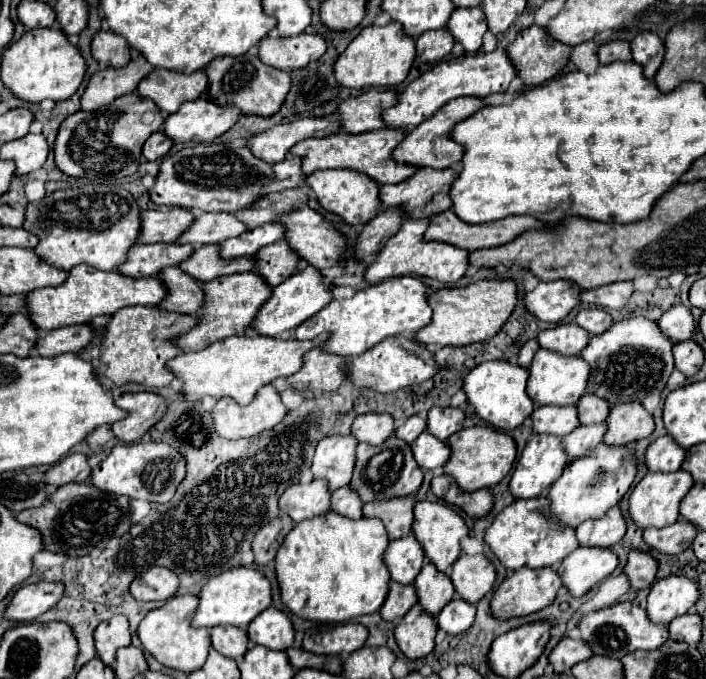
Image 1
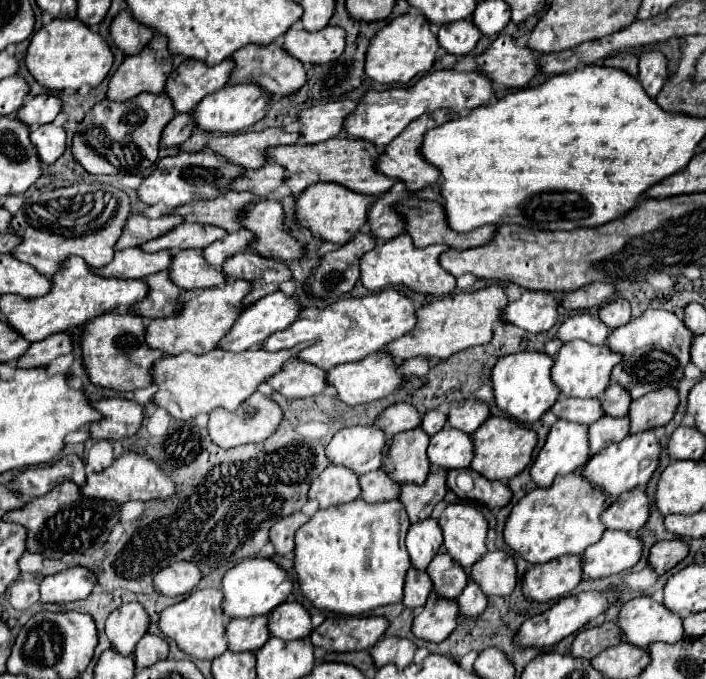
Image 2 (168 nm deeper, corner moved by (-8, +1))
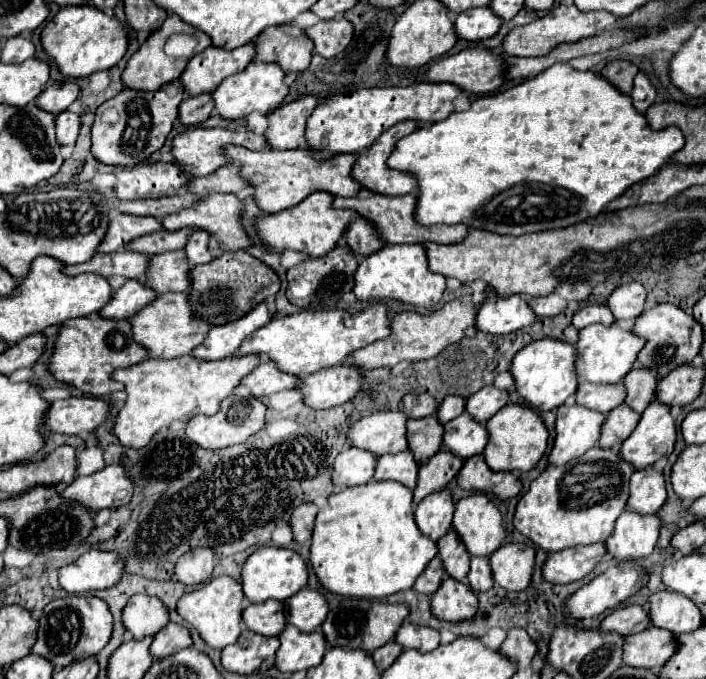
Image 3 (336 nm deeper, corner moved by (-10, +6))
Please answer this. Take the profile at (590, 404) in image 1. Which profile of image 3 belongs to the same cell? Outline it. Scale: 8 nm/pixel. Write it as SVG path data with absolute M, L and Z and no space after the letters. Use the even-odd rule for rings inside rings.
M633 368L623 382L627 388L625 404L641 414L653 402L659 378L649 368Z

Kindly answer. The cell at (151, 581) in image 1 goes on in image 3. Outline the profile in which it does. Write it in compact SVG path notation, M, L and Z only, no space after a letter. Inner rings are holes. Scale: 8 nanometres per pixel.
M195 548L183 554L175 566L175 576L183 584L207 582L215 568L215 552L211 548Z

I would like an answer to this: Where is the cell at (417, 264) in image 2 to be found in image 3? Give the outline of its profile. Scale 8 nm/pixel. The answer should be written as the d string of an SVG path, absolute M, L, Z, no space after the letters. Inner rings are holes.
M387 244L379 252L363 258L355 272L353 294L359 302L397 300L415 308L433 310L445 292L445 276L431 274L423 246L419 244Z

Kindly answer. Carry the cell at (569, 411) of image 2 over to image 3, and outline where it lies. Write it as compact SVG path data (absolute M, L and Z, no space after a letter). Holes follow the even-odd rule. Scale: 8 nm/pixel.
M581 382L577 388L577 394L575 394L575 400L577 400L577 404L583 404L591 410L607 414L613 408L617 408L619 404L623 404L625 396L627 394L625 394L623 382L619 382L619 384L587 384L587 382Z

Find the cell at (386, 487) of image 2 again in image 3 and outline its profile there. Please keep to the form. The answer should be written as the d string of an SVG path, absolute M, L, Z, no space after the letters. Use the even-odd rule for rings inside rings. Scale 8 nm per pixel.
M409 450L379 456L373 478L375 480L395 480L413 490L417 486L417 466L419 464Z

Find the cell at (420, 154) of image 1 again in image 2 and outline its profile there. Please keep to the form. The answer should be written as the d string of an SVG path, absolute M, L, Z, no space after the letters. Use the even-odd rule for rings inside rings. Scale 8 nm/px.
M437 109L437 113L425 113L425 115L421 115L417 121L413 121L413 123L409 125L409 129L405 129L405 133L401 133L399 137L395 137L395 139L383 149L383 153L381 153L379 161L377 161L377 169L379 169L381 173L385 173L387 177L397 177L397 179L405 181L405 185L407 185L409 191L419 191L419 189L423 189L423 187L429 187L429 185L437 183L437 169L433 169L433 165L429 165L429 163L425 161L425 157L421 157L421 139L423 139L423 135L425 135L429 129L435 129L435 127L445 125L451 117L453 117L453 115L451 115L451 113L445 113L443 109L441 109L441 111Z

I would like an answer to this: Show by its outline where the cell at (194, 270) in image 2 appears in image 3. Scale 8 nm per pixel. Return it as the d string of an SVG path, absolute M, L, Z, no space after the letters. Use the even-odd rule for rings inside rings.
M183 250L155 254L155 256L149 256L145 284L147 284L147 288L153 288L157 294L187 292L189 270L191 270L191 266L189 266Z

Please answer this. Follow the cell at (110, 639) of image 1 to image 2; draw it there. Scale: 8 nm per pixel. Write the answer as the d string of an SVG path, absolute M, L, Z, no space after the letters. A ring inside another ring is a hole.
M125 603L107 617L105 633L113 649L117 649L117 653L127 657L133 653L135 643L147 633L147 627L149 617L145 609L139 603Z

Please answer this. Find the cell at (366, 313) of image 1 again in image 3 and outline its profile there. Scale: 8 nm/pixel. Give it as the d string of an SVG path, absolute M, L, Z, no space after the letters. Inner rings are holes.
M369 304L363 312L347 312L347 310L301 310L291 316L273 318L269 324L253 332L235 356L247 356L257 354L261 358L267 358L277 364L279 370L287 374L295 374L299 378L319 372L327 366L335 366L347 360L347 356L359 348L365 348L367 344L381 340L389 334L389 320L387 310L383 304Z

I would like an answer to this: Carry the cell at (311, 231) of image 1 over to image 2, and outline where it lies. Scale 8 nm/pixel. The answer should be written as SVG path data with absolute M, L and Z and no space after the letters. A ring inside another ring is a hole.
M259 201L247 207L243 227L257 235L251 249L281 261L301 259L305 245L285 229L285 211L277 201Z

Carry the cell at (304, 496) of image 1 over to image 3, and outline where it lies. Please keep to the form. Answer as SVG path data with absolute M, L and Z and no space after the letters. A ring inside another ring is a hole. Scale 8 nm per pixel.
M345 448L333 466L333 484L335 486L359 486L373 480L377 456L361 448Z

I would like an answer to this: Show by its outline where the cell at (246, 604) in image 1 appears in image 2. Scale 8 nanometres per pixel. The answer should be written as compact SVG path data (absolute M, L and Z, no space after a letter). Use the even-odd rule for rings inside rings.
M245 559L241 565L235 565L229 569L223 577L221 591L223 591L223 613L227 617L237 617L237 619L247 619L247 617L257 617L257 615L267 615L273 607L281 605L293 589L293 581L289 573L285 573L277 563L271 559Z

